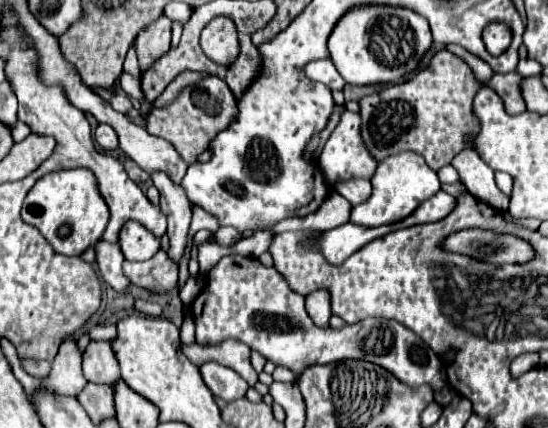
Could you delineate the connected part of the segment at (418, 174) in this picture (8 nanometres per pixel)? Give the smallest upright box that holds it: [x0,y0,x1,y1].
[351,153,441,227]

